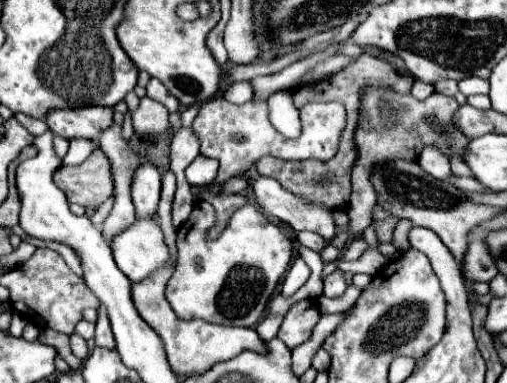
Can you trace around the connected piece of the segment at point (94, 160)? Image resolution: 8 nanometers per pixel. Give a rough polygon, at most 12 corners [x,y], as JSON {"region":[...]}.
{"region":[[101,149],[81,165],[59,167],[53,181],[69,203],[99,207],[113,193]]}

